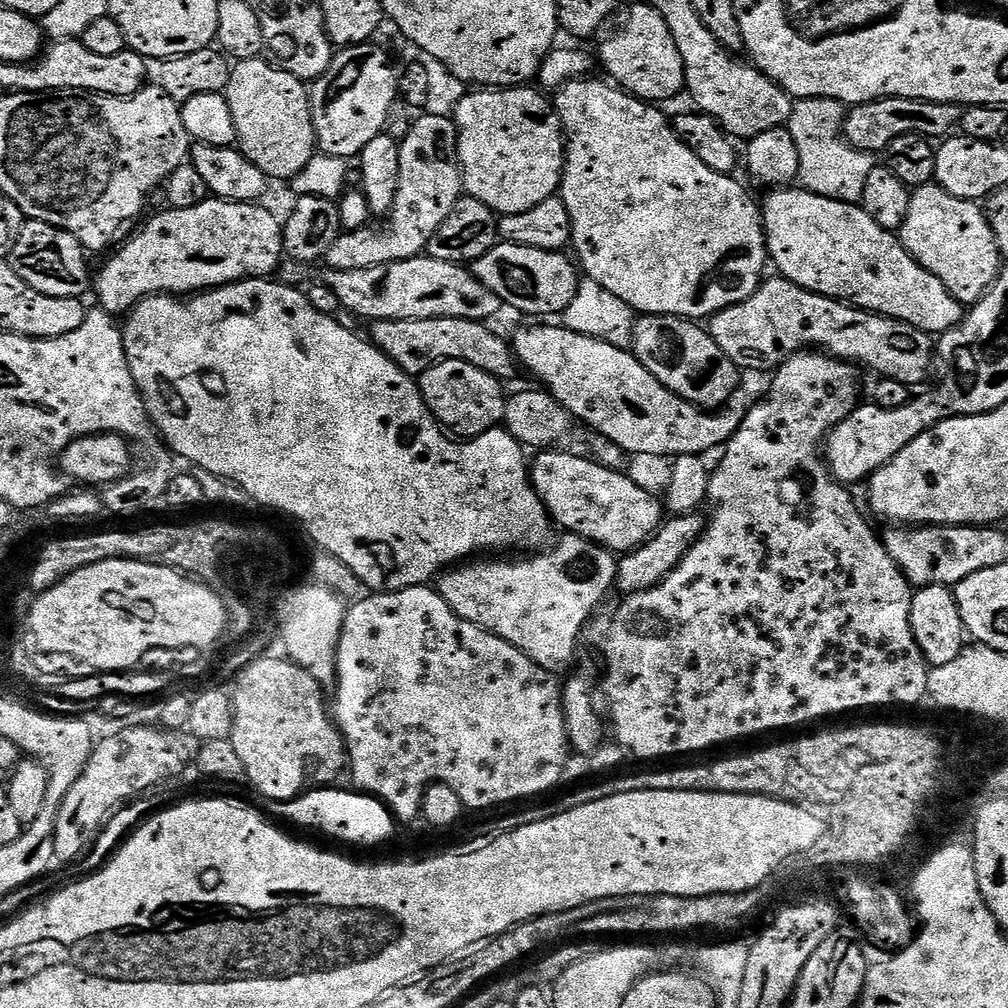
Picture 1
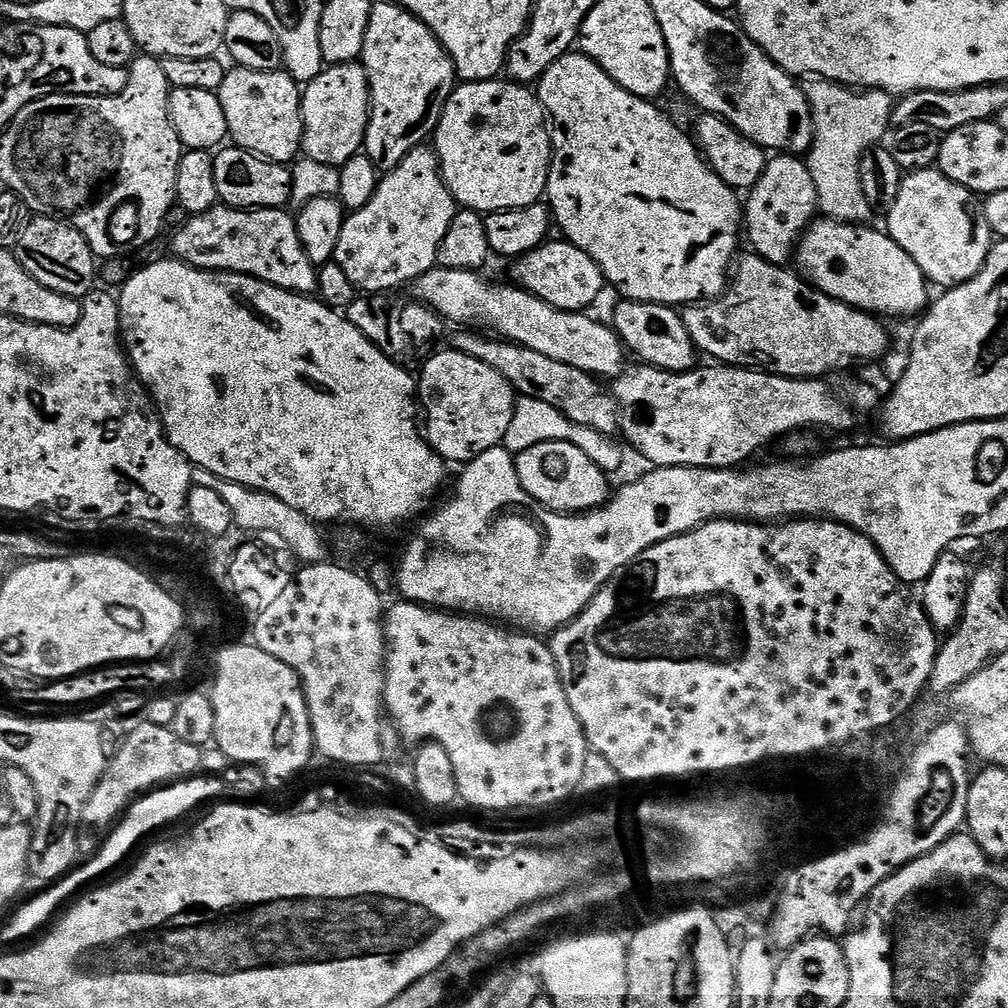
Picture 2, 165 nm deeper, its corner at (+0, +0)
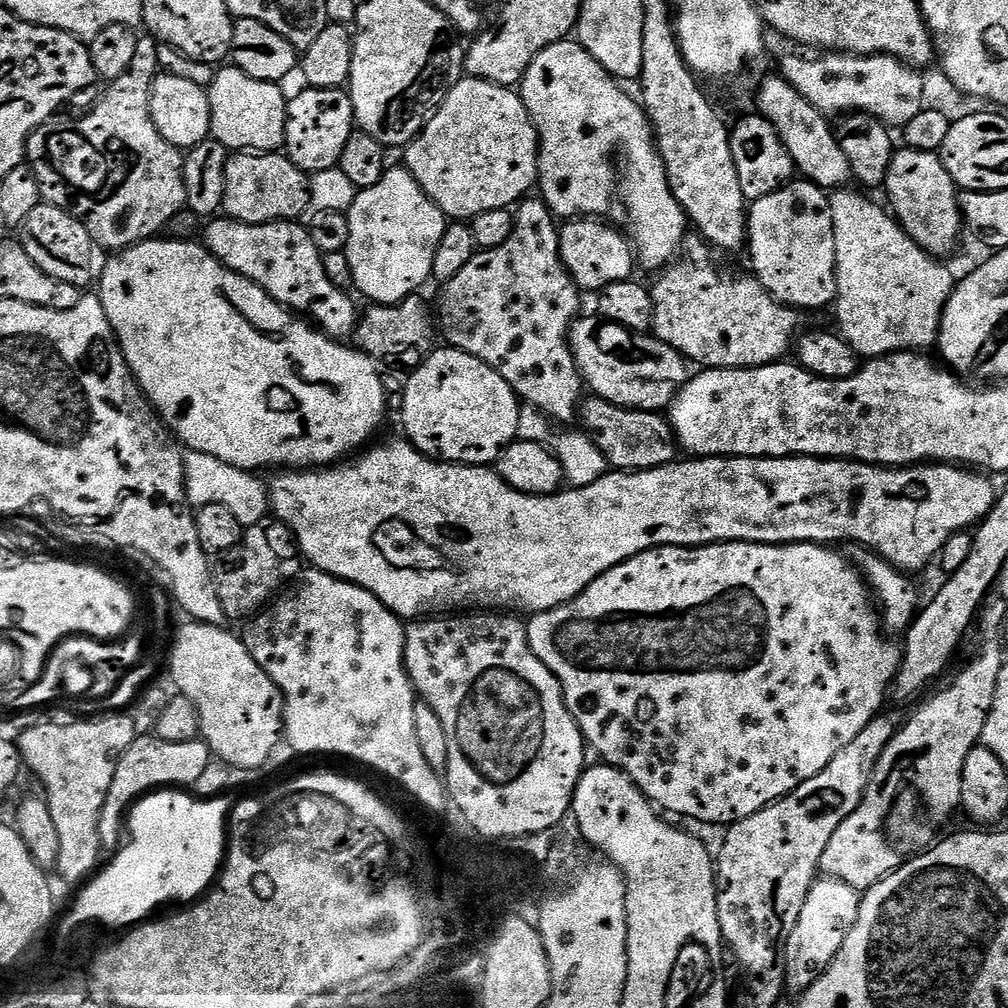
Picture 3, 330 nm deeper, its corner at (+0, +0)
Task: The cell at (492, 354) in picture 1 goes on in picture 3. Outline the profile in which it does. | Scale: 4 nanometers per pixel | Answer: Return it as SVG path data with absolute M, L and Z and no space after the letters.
M595 394L589 395L582 404L583 427L587 429L593 440L602 450L602 454L608 459L613 469L622 472L645 472L651 468L665 468L668 464L677 463L678 441L672 425L667 419L663 420L660 412L643 412L641 408L624 408L621 404L612 404Z

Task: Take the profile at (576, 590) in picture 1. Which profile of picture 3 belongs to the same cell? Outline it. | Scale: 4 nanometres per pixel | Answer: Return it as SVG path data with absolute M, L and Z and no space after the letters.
M407 439L388 440L385 444L373 443L367 450L361 451L351 462L341 463L339 466L325 466L315 470L284 470L270 480L270 508L274 513L275 519L278 519L290 529L293 536L296 537L296 546L300 549L301 557L311 567L316 568L319 572L325 572L331 576L336 576L340 580L347 580L350 584L356 584L360 588L364 588L370 594L374 594L398 617L408 622L415 622L421 618L440 618L445 614L456 614L461 610L495 610L500 614L524 614L520 612L528 612L527 614L535 614L545 612L546 610L554 610L558 606L562 606L566 602L570 602L578 594L582 594L582 590L586 590L586 586L590 586L590 582L597 580L602 574L606 574L606 570L610 570L619 564L625 562L631 556L637 556L640 552L648 552L652 548L663 548L671 546L673 548L699 548L702 544L733 544L736 540L741 540L747 544L823 544L825 546L839 545L839 540L853 540L856 544L864 544L865 549L871 550L877 556L887 560L893 564L895 568L900 569L905 574L916 574L919 568L924 568L928 563L935 561L940 555L940 551L946 546L946 542L956 532L962 532L971 529L980 523L991 508L996 505L996 497L998 488L991 484L987 475L981 474L979 471L973 470L967 466L957 466L954 464L942 464L939 462L929 462L926 464L913 464L906 468L882 468L875 464L860 464L857 460L841 460L839 458L821 458L818 456L706 456L703 458L684 458L674 464L668 464L665 468L651 468L645 472L622 472L619 470L609 470L605 476L598 478L598 482L590 482L590 486L582 486L581 488L569 487L567 490L561 490L552 493L550 496L531 496L525 492L514 490L505 482L499 471L493 470L488 466L469 466L466 464L450 464L433 460L432 457L424 455L418 451L414 445Z

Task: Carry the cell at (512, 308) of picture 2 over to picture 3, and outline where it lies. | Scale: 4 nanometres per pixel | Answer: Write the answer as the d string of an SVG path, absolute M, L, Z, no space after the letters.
M581 315L574 321L572 331L568 334L568 345L572 347L576 365L585 385L589 389L592 388L591 391L595 395L609 400L612 404L621 404L624 408L641 408L643 412L660 412L667 409L684 391L684 385L690 379L689 365L684 357L668 344L657 340L655 335L631 332L620 324L601 322L593 316Z

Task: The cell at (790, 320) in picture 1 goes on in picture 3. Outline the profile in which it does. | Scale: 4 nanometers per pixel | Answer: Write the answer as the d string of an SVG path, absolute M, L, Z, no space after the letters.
M711 251L692 252L689 256L681 255L659 273L656 285L651 285L652 315L651 331L657 340L668 344L685 361L706 368L760 368L763 364L775 364L783 361L784 356L793 351L797 339L796 327L800 324L801 313L795 308L780 303L768 293L755 275L720 276L712 265Z

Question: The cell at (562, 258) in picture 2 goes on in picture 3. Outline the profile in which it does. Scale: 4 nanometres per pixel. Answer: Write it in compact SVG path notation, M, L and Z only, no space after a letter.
M572 218L560 228L560 257L577 288L585 293L599 293L614 282L631 280L634 276L634 249L629 237L604 223L608 222L600 218Z

